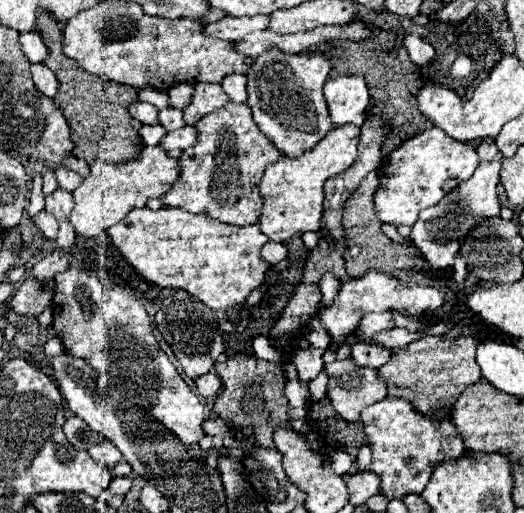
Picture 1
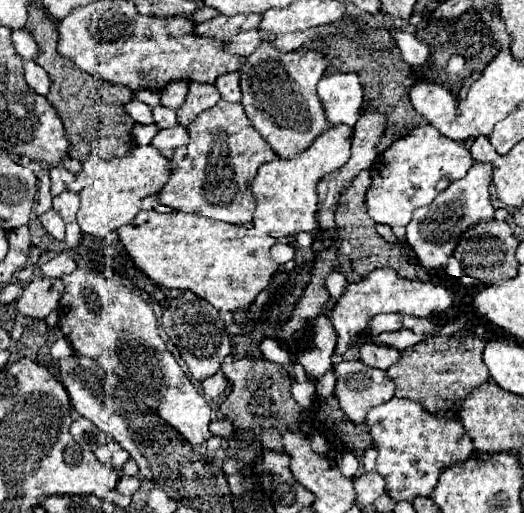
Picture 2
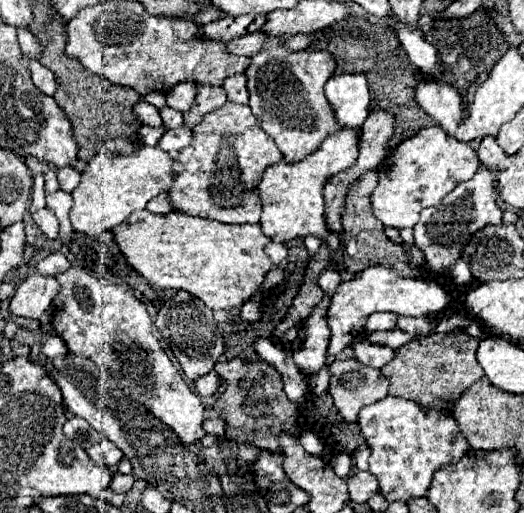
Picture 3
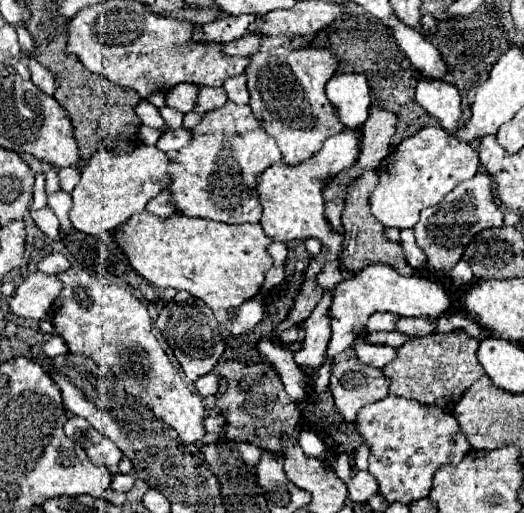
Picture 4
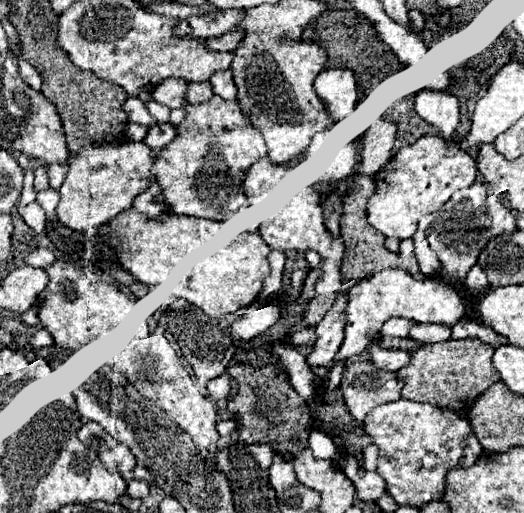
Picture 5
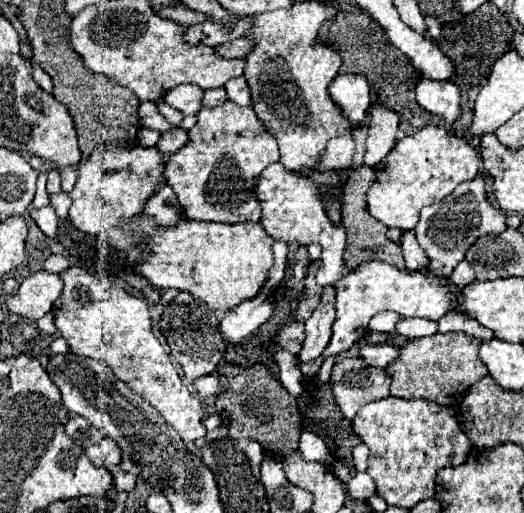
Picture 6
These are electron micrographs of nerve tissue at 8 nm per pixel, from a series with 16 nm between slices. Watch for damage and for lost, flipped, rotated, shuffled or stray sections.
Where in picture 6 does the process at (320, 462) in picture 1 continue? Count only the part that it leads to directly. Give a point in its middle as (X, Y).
(328, 494)

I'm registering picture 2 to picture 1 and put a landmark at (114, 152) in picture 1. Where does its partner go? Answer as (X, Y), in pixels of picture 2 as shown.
(107, 151)

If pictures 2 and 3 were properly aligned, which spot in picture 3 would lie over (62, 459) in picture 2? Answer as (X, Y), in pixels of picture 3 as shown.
(55, 458)

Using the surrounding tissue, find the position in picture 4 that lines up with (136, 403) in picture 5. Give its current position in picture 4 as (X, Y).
(122, 398)

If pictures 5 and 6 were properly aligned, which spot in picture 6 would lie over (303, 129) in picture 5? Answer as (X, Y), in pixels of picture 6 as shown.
(316, 134)

